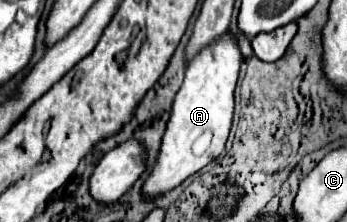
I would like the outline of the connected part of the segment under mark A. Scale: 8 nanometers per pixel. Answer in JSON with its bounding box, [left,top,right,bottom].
[141,33,241,199]

